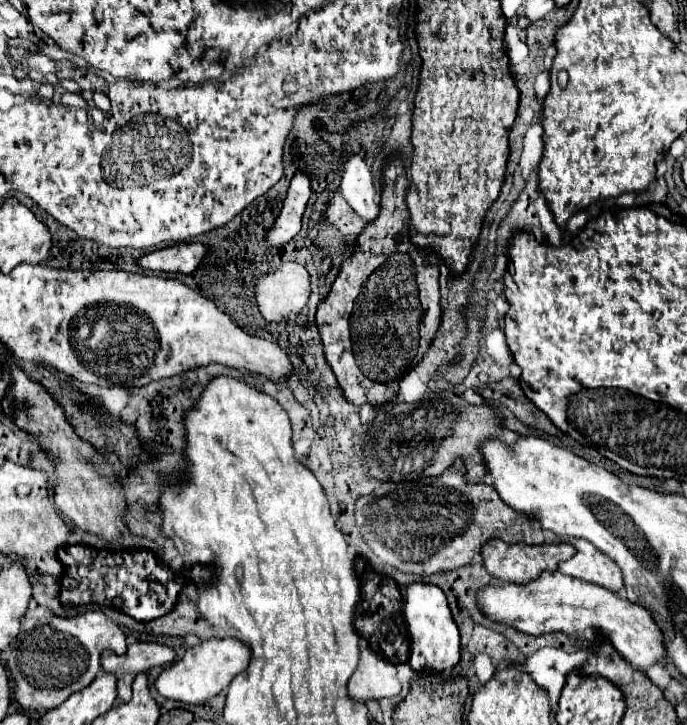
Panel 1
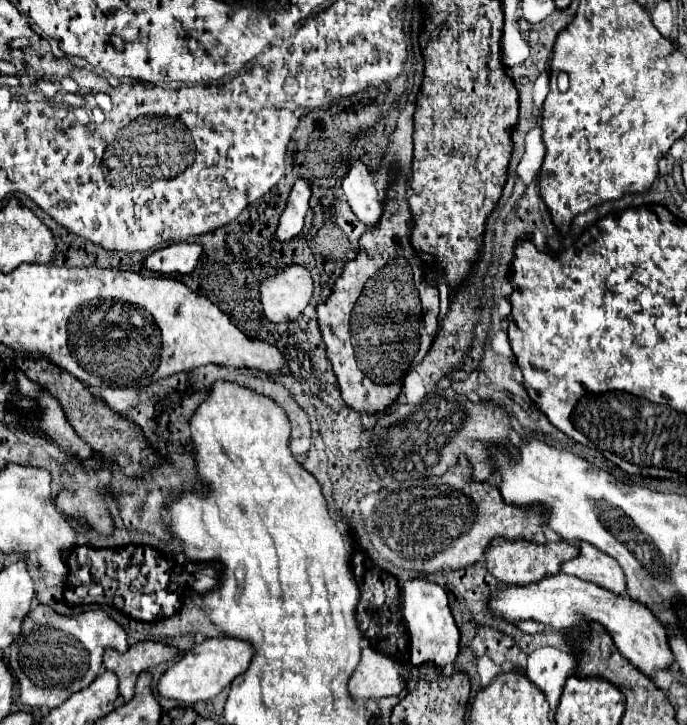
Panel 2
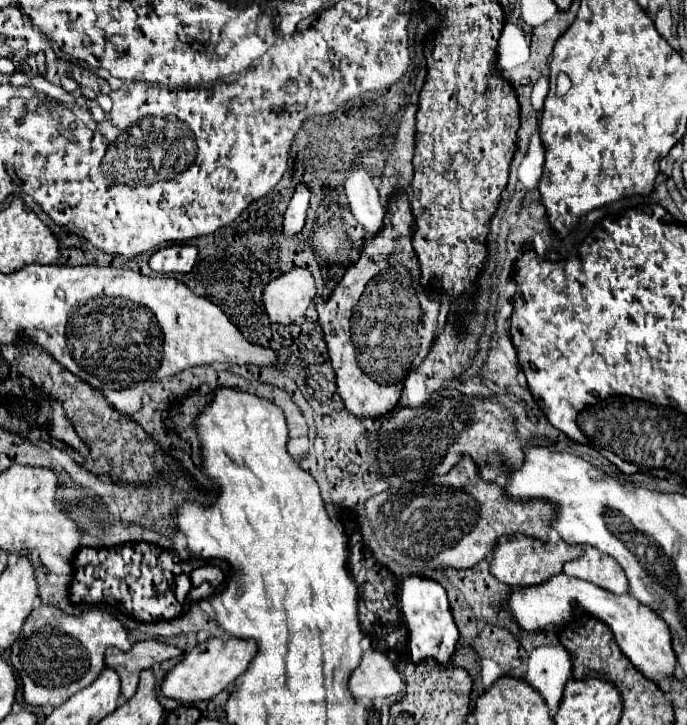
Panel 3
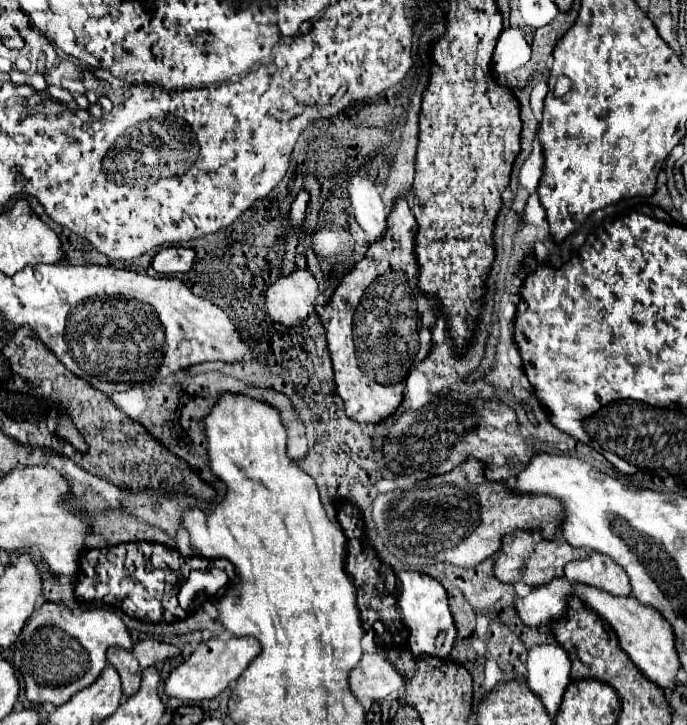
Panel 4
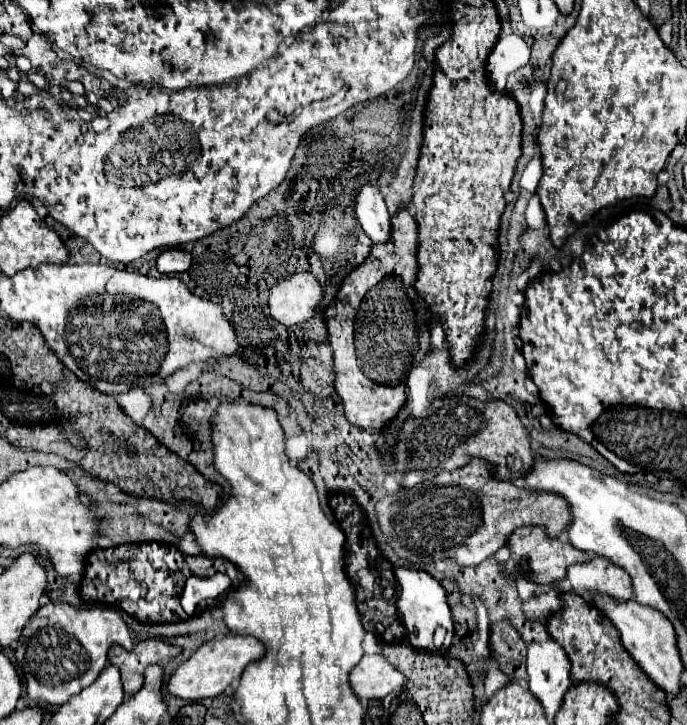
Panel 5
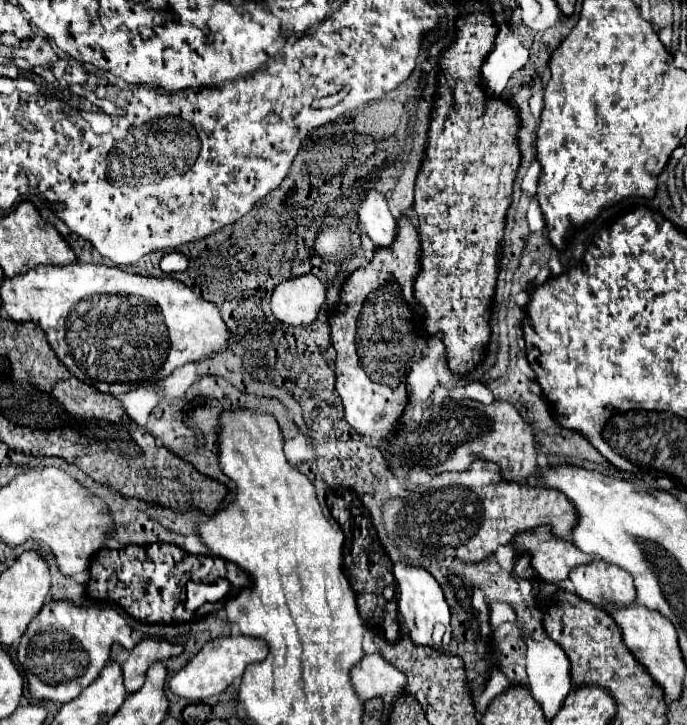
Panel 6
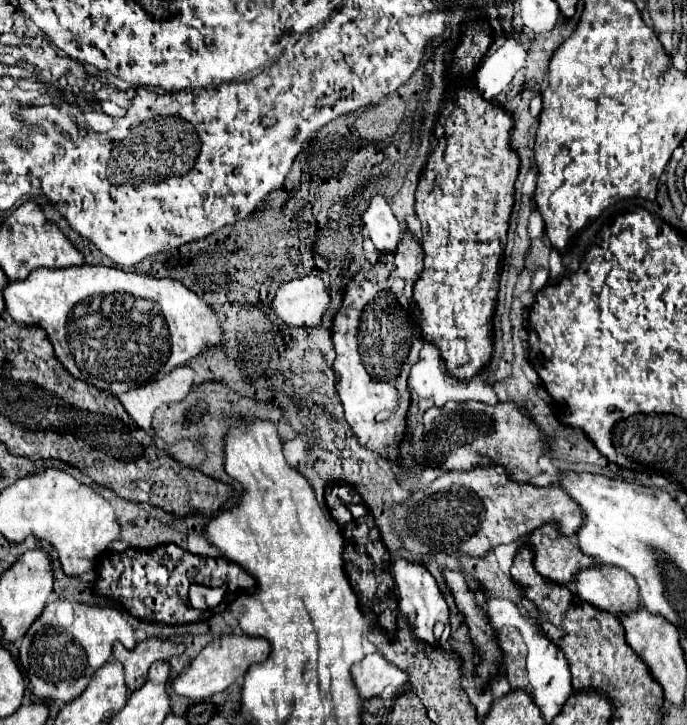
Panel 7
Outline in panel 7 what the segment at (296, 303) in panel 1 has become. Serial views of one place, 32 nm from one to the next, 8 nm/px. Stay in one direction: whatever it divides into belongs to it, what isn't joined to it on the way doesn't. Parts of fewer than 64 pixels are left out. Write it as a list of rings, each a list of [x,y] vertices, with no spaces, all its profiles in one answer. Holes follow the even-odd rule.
[[[304,276],[286,282],[276,292],[272,310],[288,326],[316,328],[330,304],[330,292],[318,276]]]

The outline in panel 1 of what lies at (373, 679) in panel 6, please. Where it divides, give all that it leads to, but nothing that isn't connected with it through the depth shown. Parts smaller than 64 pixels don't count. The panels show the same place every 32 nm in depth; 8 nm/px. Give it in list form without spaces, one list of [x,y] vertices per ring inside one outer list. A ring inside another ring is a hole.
[[[362,648],[360,664],[348,682],[348,694],[358,702],[400,694],[396,664],[370,648]]]

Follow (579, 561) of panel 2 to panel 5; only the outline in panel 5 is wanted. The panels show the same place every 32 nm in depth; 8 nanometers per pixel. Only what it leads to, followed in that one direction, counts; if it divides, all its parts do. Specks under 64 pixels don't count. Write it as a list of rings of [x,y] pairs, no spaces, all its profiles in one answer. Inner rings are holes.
[[[594,556],[590,562],[568,568],[568,580],[574,592],[582,598],[594,598],[596,594],[610,596],[612,600],[632,600],[634,588],[632,578],[620,566]]]

